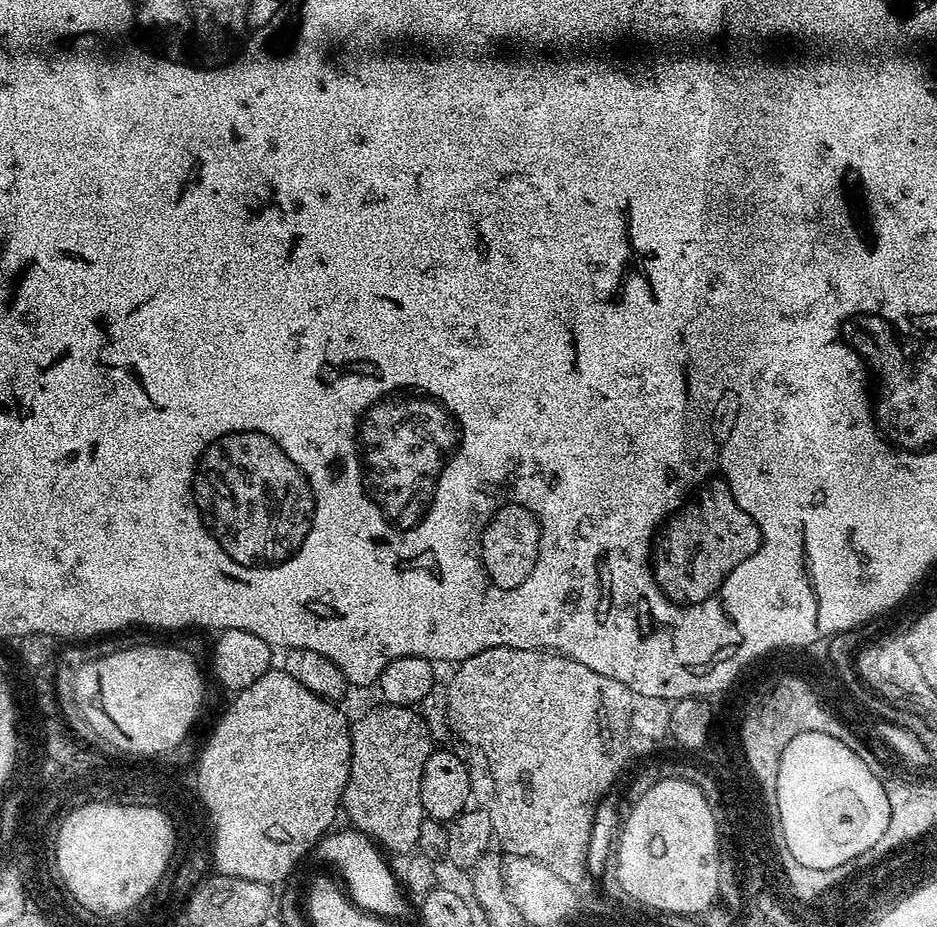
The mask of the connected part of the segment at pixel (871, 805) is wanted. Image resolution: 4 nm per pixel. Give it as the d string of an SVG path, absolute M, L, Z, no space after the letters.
M800 733L790 739L790 744L782 751L778 767L780 813L792 852L804 866L829 873L870 852L873 841L884 832L891 806L883 782L872 773L870 766L866 766L866 762L862 762L851 743L843 744L839 738L839 735L830 733Z

